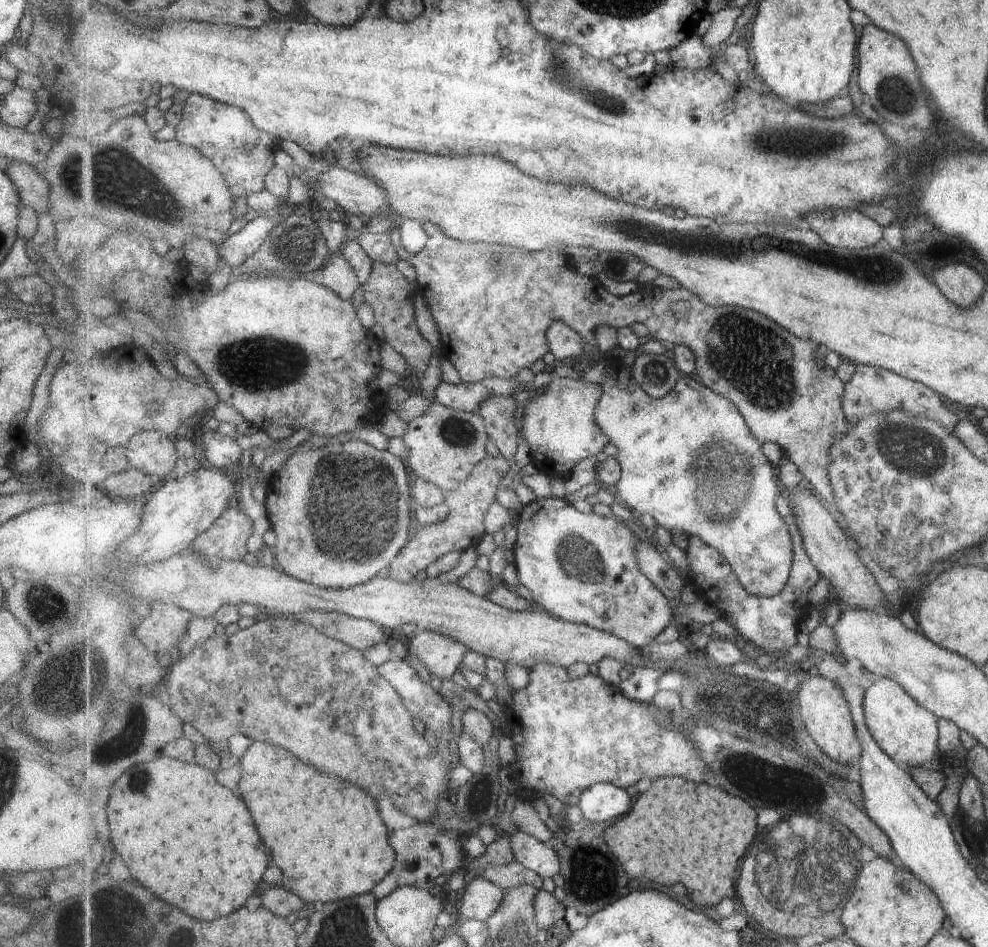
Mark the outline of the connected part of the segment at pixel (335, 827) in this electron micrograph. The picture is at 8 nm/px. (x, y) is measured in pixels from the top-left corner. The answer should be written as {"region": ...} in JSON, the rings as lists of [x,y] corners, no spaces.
{"region":[[[253,742],[245,754],[245,778],[241,780],[241,796],[249,804],[261,838],[273,852],[275,864],[283,870],[283,884],[289,892],[303,900],[306,907],[313,902],[335,902],[373,892],[373,889],[393,870],[395,852],[389,844],[389,830],[381,818],[377,802],[367,790],[327,776],[303,764],[297,756],[279,746]]]}

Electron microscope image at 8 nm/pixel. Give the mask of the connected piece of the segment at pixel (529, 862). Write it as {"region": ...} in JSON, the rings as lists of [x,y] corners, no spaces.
{"region":[[[518,830],[510,838],[515,861],[536,872],[539,876],[553,878],[560,874],[561,861],[554,847],[544,843],[536,836]]]}

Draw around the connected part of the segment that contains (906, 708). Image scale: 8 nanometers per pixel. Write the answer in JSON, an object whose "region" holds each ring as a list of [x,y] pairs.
{"region":[[[878,677],[873,681],[873,686],[866,690],[864,715],[876,743],[905,771],[916,765],[927,766],[928,762],[933,758],[935,750],[938,750],[937,746],[935,746],[935,740],[937,740],[937,724],[935,724],[937,720],[935,720],[935,715],[925,709],[917,700],[913,700],[894,680]]]}

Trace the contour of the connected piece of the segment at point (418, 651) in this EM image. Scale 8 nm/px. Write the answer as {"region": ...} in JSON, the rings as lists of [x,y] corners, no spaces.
{"region":[[[419,631],[407,641],[407,652],[416,656],[429,675],[449,680],[464,662],[468,646],[433,631]]]}

